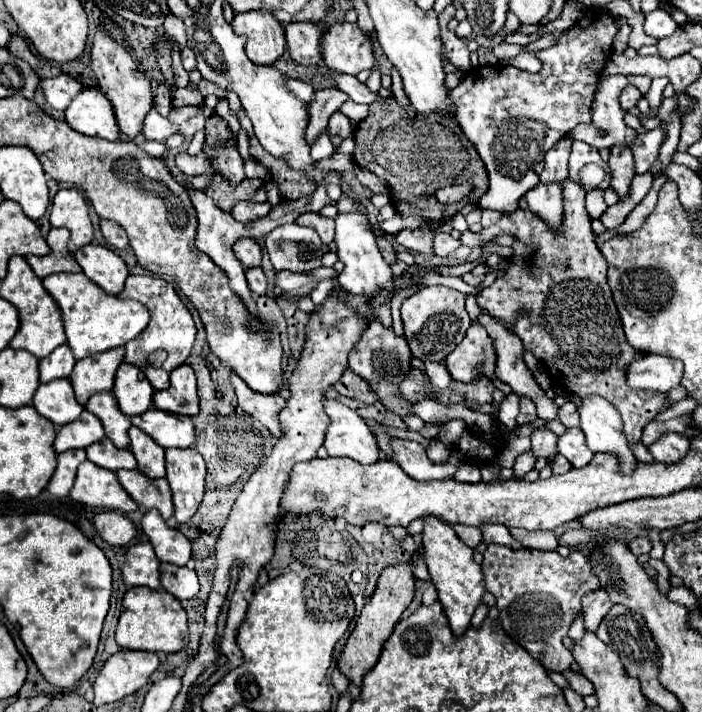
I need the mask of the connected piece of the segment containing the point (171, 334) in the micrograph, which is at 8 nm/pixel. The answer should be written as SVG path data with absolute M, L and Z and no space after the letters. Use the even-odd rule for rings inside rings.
M129 275L119 297L141 301L151 313L151 321L141 331L141 335L137 335L135 339L131 339L125 345L125 359L123 361L137 365L145 373L145 377L149 379L149 383L153 385L155 391L169 387L171 371L185 363L185 359L191 353L193 341L195 341L195 323L193 323L189 309L185 307L185 303L175 293L173 283L169 283L163 277L153 277L153 275L147 275L147 277ZM159 353L163 353L163 357Z

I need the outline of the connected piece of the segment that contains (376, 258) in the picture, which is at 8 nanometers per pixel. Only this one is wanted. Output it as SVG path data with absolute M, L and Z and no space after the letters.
M361 211L337 213L335 245L337 245L337 257L345 265L345 269L337 277L341 287L345 287L349 293L355 293L355 295L377 295L377 291L381 287L389 287L389 283L393 279L393 271L377 249L375 235L373 235L373 229L369 227L369 219L365 213L361 213Z

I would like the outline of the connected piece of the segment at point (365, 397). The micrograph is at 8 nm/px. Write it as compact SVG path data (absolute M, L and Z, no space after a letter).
M351 369L345 371L343 379L335 385L335 389L337 389L341 395L351 397L351 399L357 399L357 401L367 403L367 405L371 405L371 403L377 401L377 397L375 397L373 393L369 393L367 383L365 383L359 375L355 375Z

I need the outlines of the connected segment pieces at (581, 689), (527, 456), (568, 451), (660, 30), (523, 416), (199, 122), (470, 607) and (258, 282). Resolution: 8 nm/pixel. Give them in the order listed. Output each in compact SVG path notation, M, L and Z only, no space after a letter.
M567 669L567 671L563 671L563 677L567 679L569 687L571 687L573 691L577 691L579 695L593 695L593 685L591 685L585 677L581 677L579 673Z
M531 451L519 455L517 461L515 461L515 467L513 467L515 469L515 477L523 477L525 473L529 473L533 469L533 465L535 465L535 457L533 457Z
M567 429L565 435L561 435L559 441L557 441L557 449L563 457L567 457L567 461L575 469L581 469L581 467L589 465L593 455L595 455L593 451L589 451L589 447L585 443L585 437L581 435L581 429Z
M655 9L651 13L643 13L645 21L643 21L643 29L647 35L655 37L655 39L663 39L663 37L669 37L675 33L675 29L679 27L671 15L663 9Z
M521 397L521 411L517 415L517 425L527 425L527 423L533 423L537 419L537 409L533 407L533 403L529 403L529 399Z
M177 107L177 109L171 109L169 119L173 119L173 123L177 123L181 127L181 135L185 137L187 143L193 139L193 135L199 129L205 129L205 117L203 117L201 107Z
M437 517L425 519L425 529L421 533L423 537L423 557L427 563L427 569L431 573L431 581L439 591L439 603L443 605L443 611L449 619L453 635L463 635L469 629L471 617L481 603L485 595L485 577L481 565L473 561L473 549L469 549L453 531L449 523L443 523Z
M251 267L251 269L245 269L245 277L247 277L247 283L249 283L249 289L263 295L267 291L267 279L263 275L263 269L261 267Z

